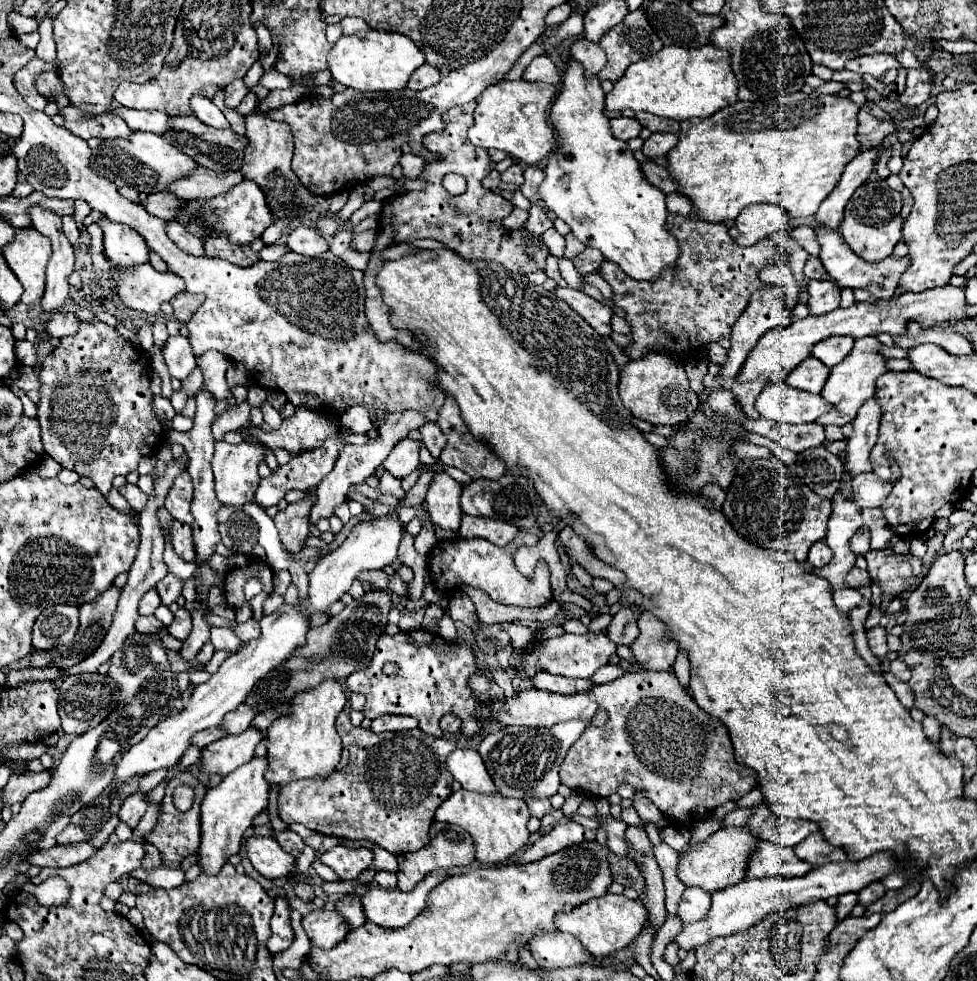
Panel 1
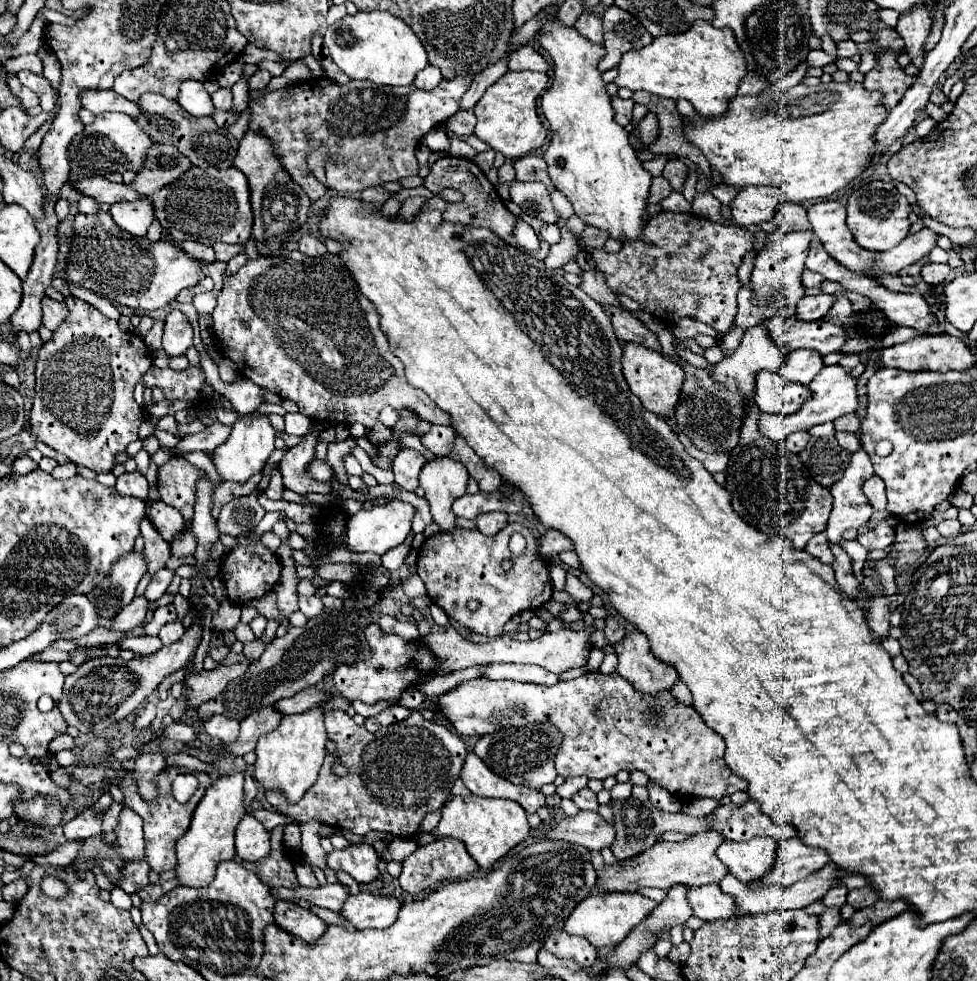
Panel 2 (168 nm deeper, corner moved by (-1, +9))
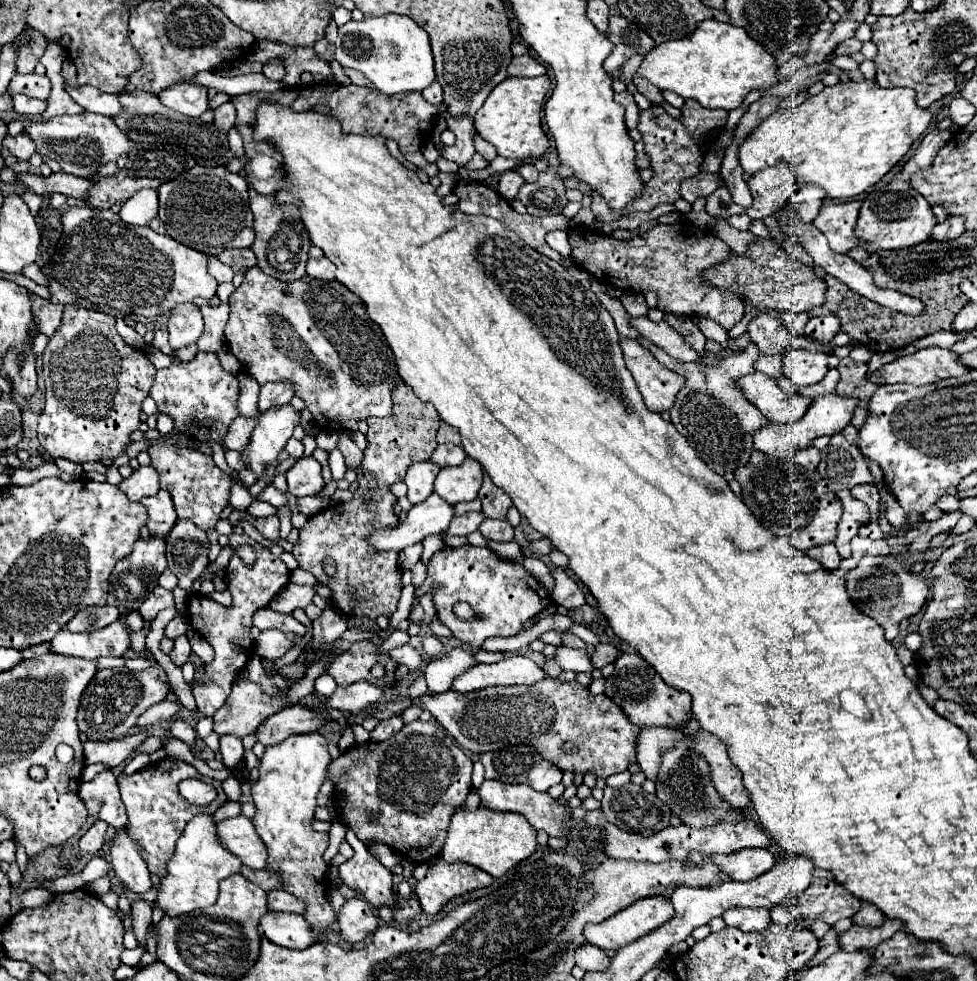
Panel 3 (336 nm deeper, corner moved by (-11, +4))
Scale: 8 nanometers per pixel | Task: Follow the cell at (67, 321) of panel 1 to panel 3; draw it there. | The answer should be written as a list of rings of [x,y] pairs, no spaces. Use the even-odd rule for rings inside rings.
[[[31,296],[31,300],[33,300],[33,316],[39,318],[39,330],[51,338],[61,326],[63,306],[53,304],[49,300],[41,300],[39,296]]]

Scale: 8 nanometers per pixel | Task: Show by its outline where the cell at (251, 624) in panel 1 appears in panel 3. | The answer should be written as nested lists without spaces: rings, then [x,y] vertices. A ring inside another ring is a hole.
[[[269,628],[269,630],[263,630],[259,634],[259,638],[255,640],[255,646],[253,646],[253,652],[259,654],[261,658],[267,658],[267,660],[277,660],[281,658],[287,650],[291,650],[293,644],[291,640],[277,628]]]

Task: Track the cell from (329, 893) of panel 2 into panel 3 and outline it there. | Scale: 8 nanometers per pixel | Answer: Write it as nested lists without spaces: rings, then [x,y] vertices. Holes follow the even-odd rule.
[[[271,890],[267,892],[267,898],[269,898],[269,910],[275,910],[275,912],[303,914],[307,908],[307,904],[301,898],[295,898],[285,890]]]

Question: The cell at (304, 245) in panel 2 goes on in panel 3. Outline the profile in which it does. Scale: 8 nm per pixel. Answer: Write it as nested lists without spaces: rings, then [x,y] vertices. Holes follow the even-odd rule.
[[[321,256],[321,258],[309,258],[309,262],[307,262],[307,274],[313,276],[313,278],[319,278],[319,280],[333,280],[335,278],[335,266],[325,256]]]

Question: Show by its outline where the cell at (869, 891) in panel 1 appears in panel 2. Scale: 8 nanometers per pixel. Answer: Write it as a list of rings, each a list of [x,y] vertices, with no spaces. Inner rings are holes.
[[[861,887],[861,889],[853,889],[847,895],[847,905],[851,905],[853,909],[863,909],[867,905],[873,905],[877,901],[877,893],[869,887]]]

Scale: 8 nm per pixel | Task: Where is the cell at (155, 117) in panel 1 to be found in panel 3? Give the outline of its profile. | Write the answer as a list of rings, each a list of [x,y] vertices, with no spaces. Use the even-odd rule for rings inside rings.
[[[65,86],[69,96],[81,104],[87,112],[103,114],[103,116],[117,116],[123,112],[123,106],[119,102],[117,94],[107,94],[101,90],[95,90],[93,86]]]

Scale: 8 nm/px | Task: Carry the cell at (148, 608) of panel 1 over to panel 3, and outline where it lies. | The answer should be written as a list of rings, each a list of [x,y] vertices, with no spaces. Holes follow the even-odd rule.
[[[125,618],[115,620],[103,630],[87,634],[71,634],[67,630],[59,630],[55,640],[51,640],[51,650],[55,654],[87,660],[95,660],[99,656],[123,656],[131,650],[131,634],[133,630],[127,626]]]

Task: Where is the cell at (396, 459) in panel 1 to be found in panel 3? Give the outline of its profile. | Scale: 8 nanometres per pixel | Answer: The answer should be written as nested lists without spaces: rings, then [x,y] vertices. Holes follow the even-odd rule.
[[[431,460],[425,462],[415,462],[409,466],[407,476],[405,476],[405,484],[407,484],[407,498],[411,504],[419,504],[425,498],[431,496],[433,492],[433,482],[435,476],[439,472],[439,466]]]

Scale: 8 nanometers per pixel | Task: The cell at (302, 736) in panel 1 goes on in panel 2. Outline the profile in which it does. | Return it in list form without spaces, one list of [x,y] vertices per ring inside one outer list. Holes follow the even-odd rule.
[[[311,709],[301,715],[285,715],[279,727],[263,735],[257,743],[257,761],[255,761],[255,779],[267,791],[279,791],[289,803],[297,803],[307,789],[317,781],[321,763],[327,755],[325,749],[327,733],[323,725],[323,711]]]

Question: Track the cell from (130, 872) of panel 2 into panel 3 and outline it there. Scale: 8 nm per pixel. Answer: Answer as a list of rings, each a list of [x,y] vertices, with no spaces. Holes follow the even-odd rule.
[[[135,898],[131,902],[131,914],[133,914],[133,928],[135,928],[135,936],[139,940],[139,944],[145,944],[147,938],[147,928],[151,924],[151,902],[143,900],[143,898]]]

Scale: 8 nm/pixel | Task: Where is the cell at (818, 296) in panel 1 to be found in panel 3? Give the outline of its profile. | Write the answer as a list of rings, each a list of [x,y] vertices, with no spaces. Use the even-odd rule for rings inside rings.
[[[827,314],[827,316],[813,316],[809,318],[807,326],[805,326],[805,334],[807,336],[813,336],[817,340],[825,340],[825,342],[831,342],[833,336],[837,334],[841,322],[835,314]]]

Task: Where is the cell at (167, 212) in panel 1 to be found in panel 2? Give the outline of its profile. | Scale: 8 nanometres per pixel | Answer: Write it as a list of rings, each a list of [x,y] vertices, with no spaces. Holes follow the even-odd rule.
[[[77,177],[77,193],[91,197],[97,203],[119,203],[119,201],[133,201],[135,197],[141,197],[137,191],[133,191],[131,187],[127,189],[125,183],[111,183],[105,177],[89,177],[89,179],[81,179]]]

